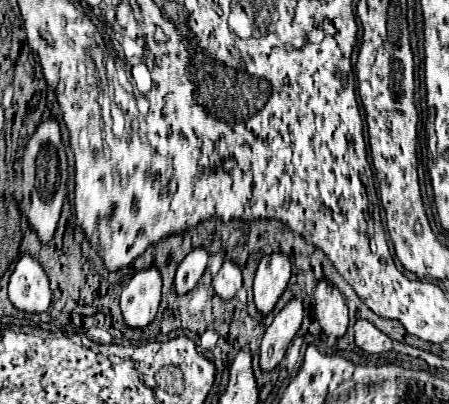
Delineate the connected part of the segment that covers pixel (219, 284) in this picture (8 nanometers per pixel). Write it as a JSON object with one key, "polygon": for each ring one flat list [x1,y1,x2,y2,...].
{"polygon":[[223,260,221,270,213,276,213,290,223,298,229,300,235,296,235,292,241,288,241,270,235,262]]}

